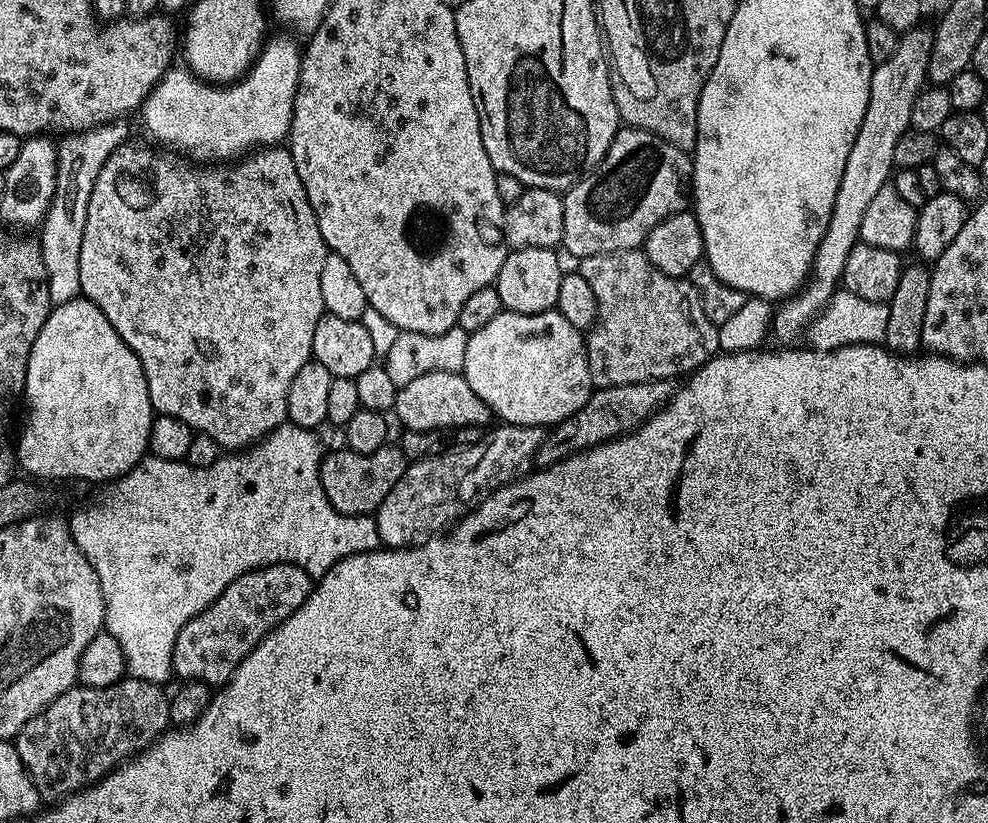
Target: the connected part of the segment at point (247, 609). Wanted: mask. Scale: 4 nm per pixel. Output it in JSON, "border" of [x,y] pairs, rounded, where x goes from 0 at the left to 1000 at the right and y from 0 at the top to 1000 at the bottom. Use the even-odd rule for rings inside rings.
{"border":[[[271,685],[268,690],[254,690],[249,697],[237,702],[237,707],[233,707],[233,712],[229,712],[229,717],[225,717],[225,722],[221,722],[221,727],[217,727],[217,731],[209,736],[209,741],[204,741],[199,748],[192,751],[188,761],[184,761],[176,780],[175,818],[186,829],[199,826],[212,834],[230,831],[237,814],[241,814],[245,800],[249,800],[269,770],[276,768],[286,753],[294,751],[294,746],[298,746],[298,741],[302,741],[302,736],[310,731],[317,713],[318,705],[313,700],[311,690],[303,690],[300,685]]]}

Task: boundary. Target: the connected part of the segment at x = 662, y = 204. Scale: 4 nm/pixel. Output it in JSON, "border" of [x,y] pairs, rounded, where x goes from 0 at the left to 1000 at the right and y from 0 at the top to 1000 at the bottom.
{"border":[[[629,154],[606,199],[570,235],[569,301],[582,313],[647,303],[666,270],[693,256],[699,226],[697,186],[649,156]]]}

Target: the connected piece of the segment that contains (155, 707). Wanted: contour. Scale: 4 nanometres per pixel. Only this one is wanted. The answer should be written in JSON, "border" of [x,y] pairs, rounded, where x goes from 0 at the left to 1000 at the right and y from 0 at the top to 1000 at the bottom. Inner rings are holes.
{"border":[[[127,824],[120,826],[115,834],[107,834],[106,836],[87,836],[84,834],[75,834],[71,838],[67,838],[59,848],[55,848],[55,853],[51,853],[51,858],[47,858],[38,868],[34,868],[34,872],[30,872],[30,877],[26,877],[26,882],[22,882],[22,887],[15,894],[14,903],[18,911],[18,921],[22,921],[22,931],[28,938],[28,944],[34,950],[34,955],[38,960],[41,970],[49,974],[60,974],[73,964],[82,961],[102,948],[115,934],[120,933],[127,923],[134,922],[139,914],[145,914],[147,909],[151,909],[153,904],[158,903],[167,889],[171,888],[172,876],[170,874],[170,848],[171,842],[167,840],[161,831],[153,831],[147,826],[136,826]]]}

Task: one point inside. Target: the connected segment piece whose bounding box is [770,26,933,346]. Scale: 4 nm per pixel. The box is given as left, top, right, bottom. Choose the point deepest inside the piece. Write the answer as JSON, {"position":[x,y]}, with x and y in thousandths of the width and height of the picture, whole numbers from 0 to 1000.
{"position":[906,102]}

